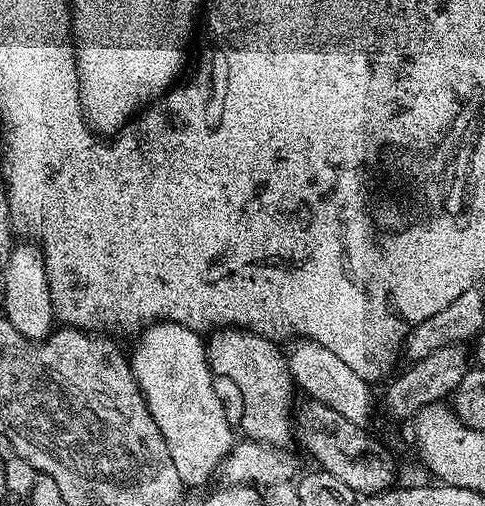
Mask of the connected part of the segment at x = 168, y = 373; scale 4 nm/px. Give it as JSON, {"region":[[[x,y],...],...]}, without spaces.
{"region":[[[157,321],[147,326],[135,341],[136,346],[133,347],[132,353],[130,349],[132,374],[144,393],[144,398],[148,400],[148,410],[154,423],[158,423],[158,431],[162,431],[162,439],[166,439],[166,447],[170,447],[174,467],[178,467],[178,475],[186,487],[204,485],[211,477],[217,476],[220,465],[234,444],[234,425],[233,422],[232,425],[228,422],[224,401],[216,394],[217,382],[211,367],[208,366],[205,338],[190,327],[182,327],[173,321]]]}

